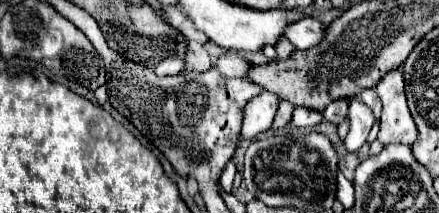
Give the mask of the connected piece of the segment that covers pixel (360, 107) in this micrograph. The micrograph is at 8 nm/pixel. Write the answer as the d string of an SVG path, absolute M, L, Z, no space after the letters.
M352 96L348 100L346 118L350 122L350 130L348 130L348 136L346 136L344 144L350 152L356 152L366 142L366 138L370 134L370 128L374 124L374 116L372 116L370 108L362 102L360 96Z

